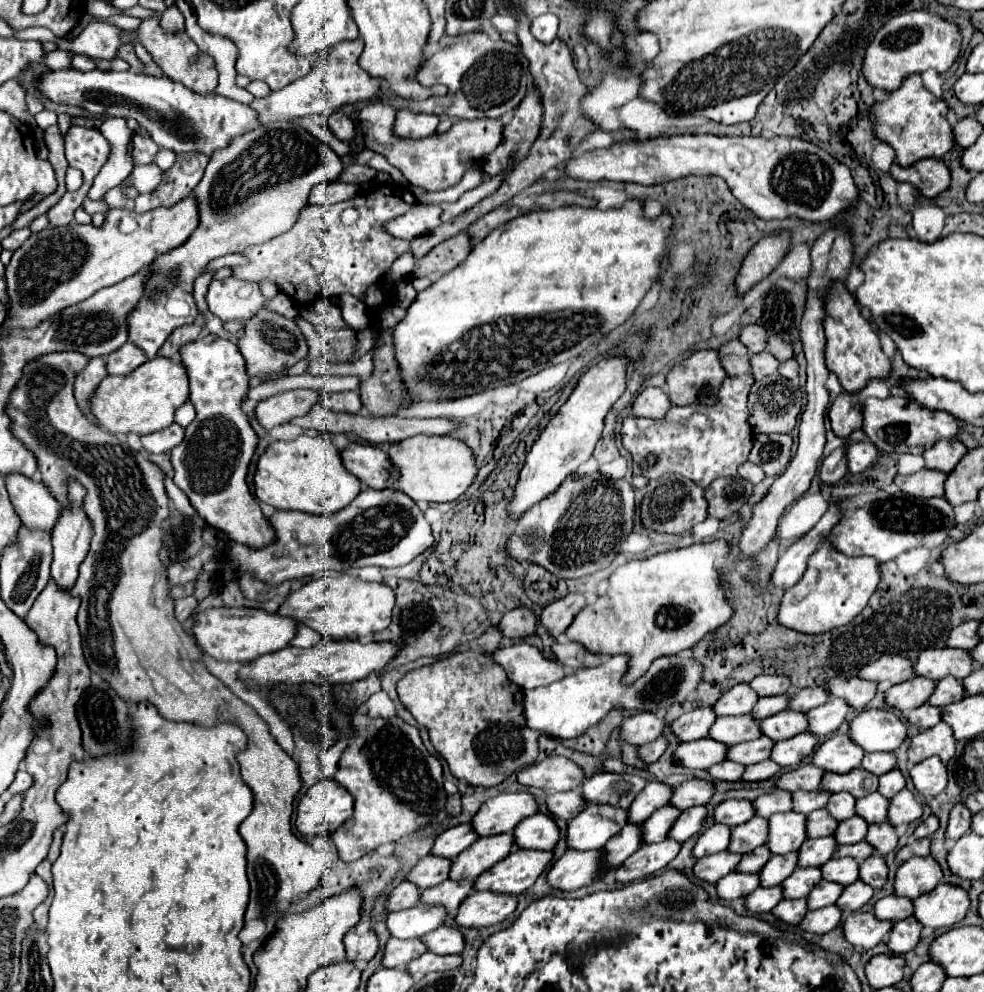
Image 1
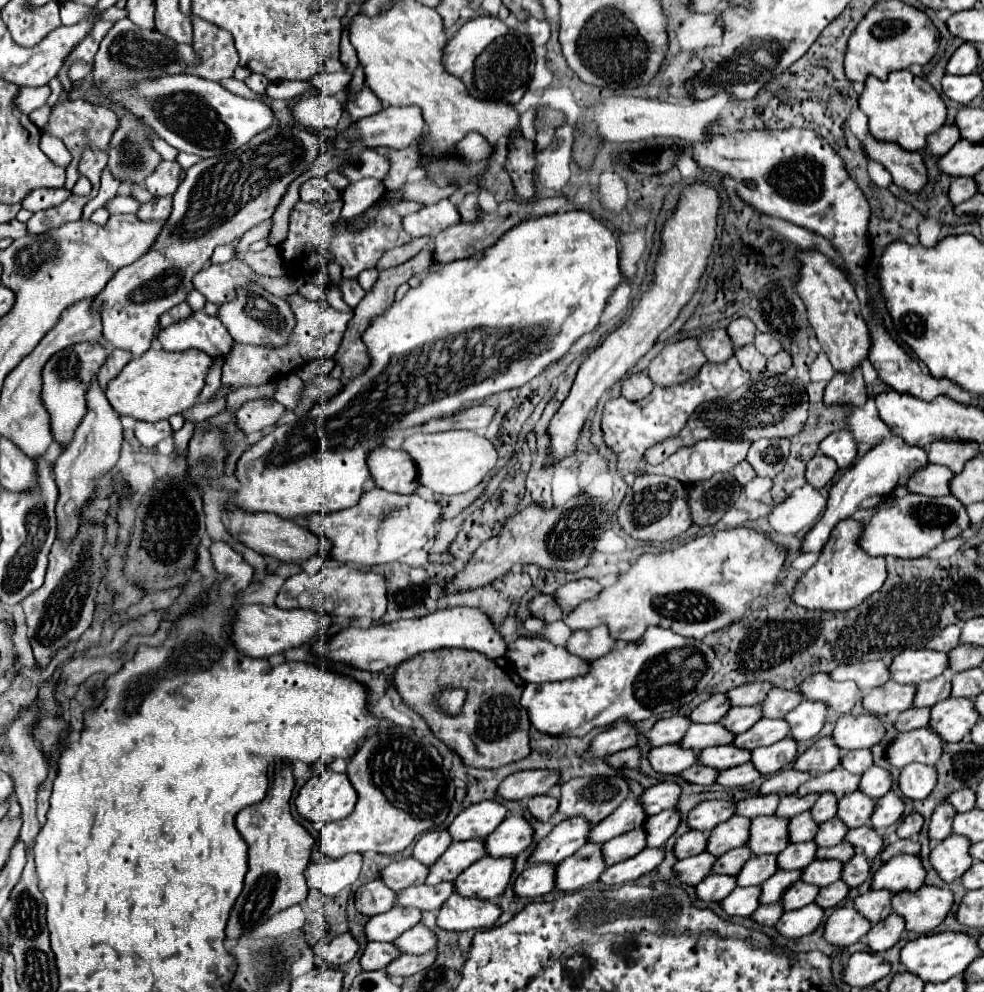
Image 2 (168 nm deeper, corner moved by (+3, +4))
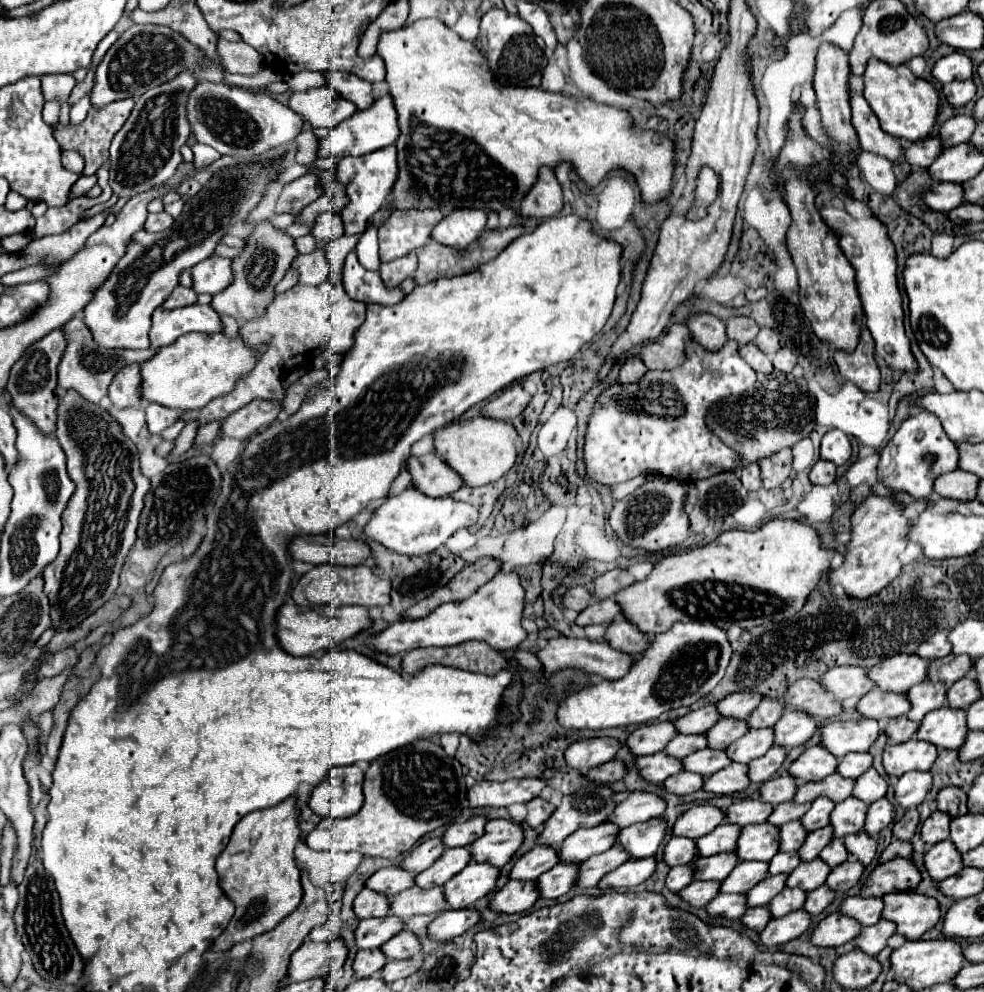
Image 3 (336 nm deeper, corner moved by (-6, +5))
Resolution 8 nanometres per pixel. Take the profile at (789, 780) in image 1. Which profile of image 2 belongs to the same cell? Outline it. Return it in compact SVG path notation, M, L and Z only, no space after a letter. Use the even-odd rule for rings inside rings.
M793 768L781 770L781 772L765 778L765 782L761 784L761 794L777 794L777 796L795 794L797 788L801 784L805 784L809 778L811 778L811 774L807 774L807 772L795 772Z

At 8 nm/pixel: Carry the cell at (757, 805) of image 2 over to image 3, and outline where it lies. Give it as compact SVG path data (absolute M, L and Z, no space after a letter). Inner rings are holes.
M744 799L744 801L736 801L726 809L726 821L728 823L738 823L738 825L750 825L750 823L764 823L770 813L772 813L772 805L764 803L764 801L756 801L756 799Z

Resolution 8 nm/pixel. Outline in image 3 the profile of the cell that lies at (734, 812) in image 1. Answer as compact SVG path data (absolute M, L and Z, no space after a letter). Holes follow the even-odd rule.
M694 805L674 823L674 835L698 839L718 827L724 819L726 813L716 805Z

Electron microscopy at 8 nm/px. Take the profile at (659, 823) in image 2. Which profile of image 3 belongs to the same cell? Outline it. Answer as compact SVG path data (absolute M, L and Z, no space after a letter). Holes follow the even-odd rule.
M654 817L646 823L634 823L630 827L624 827L618 835L618 845L624 847L634 859L652 857L666 833L666 819Z

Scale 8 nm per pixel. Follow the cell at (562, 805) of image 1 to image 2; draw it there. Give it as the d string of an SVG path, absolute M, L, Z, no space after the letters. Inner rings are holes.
M533 796L533 798L529 798L527 810L535 820L547 822L557 812L557 804L559 804L559 800L551 798L551 796Z

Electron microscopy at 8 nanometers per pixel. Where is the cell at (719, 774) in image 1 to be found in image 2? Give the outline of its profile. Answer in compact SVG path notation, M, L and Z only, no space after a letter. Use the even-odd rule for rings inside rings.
M693 764L691 768L687 768L685 772L681 772L679 776L689 782L689 784L713 784L717 778L719 770L709 768L709 766L701 766L701 764Z

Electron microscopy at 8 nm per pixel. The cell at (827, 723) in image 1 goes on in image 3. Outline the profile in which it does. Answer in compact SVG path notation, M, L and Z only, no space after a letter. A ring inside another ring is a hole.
M786 709L782 719L774 725L776 745L782 745L786 749L804 745L816 731L818 731L818 721L806 711L798 709Z

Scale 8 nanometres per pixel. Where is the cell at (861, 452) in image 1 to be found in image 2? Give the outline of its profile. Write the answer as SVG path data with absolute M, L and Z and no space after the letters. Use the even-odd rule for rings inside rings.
M847 430L831 432L825 440L821 440L819 452L833 458L839 468L849 468L857 456L857 442Z

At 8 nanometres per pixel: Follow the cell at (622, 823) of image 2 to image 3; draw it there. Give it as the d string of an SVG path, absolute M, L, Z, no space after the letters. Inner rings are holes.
M606 821L598 827L576 831L560 845L560 861L584 861L590 855L610 849L618 841L618 825Z

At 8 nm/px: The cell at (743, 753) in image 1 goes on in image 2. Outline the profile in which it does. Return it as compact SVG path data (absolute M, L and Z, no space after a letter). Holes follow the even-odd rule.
M733 744L727 746L711 746L705 748L697 754L697 762L705 764L709 768L717 768L717 770L725 770L725 768L733 768L739 764L745 764L751 760L751 752L743 750L743 748L735 748Z

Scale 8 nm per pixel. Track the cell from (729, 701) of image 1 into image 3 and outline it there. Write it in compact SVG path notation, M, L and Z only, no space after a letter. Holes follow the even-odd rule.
M708 703L696 711L690 711L688 715L674 721L678 733L706 733L714 723L720 719L720 713L714 703Z

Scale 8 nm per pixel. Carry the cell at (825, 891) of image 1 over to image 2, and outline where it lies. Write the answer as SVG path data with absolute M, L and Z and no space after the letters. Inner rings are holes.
M795 882L787 892L785 896L781 898L781 906L783 910L797 910L797 908L803 908L807 904L811 904L815 898L817 898L817 892L819 888L813 886L813 884L805 884L805 882Z

